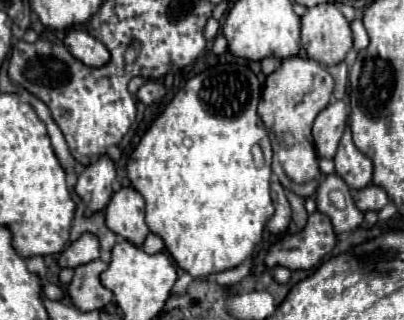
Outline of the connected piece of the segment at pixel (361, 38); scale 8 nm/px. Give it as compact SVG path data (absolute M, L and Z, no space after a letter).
M355 19L355 21L351 23L351 29L353 29L353 39L355 39L353 49L355 49L355 51L365 49L365 47L369 45L369 37L367 37L367 31L365 31L361 19Z

